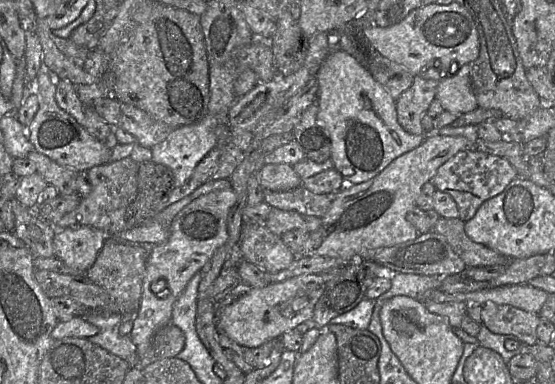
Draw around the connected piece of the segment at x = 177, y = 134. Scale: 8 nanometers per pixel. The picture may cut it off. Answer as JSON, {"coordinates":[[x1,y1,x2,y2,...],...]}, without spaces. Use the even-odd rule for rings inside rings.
{"coordinates":[[207,114,197,124,173,129,167,138,150,148,152,160,167,166,173,173,175,187,182,186,191,176,196,165,219,144,219,126,222,117]]}

